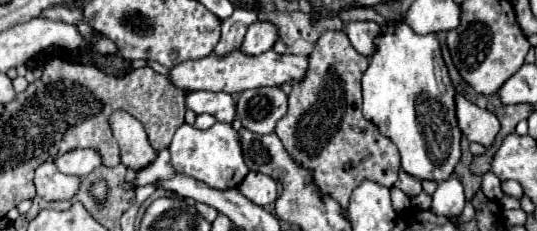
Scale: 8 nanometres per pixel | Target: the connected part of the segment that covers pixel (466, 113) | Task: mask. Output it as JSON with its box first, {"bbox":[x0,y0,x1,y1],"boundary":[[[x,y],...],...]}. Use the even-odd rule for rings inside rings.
{"bbox":[457,94,501,146],"boundary":[[[457,94],[457,120],[461,132],[469,138],[469,142],[479,142],[483,146],[493,146],[501,124],[495,114],[479,108],[473,102],[467,102],[461,94]]]}

